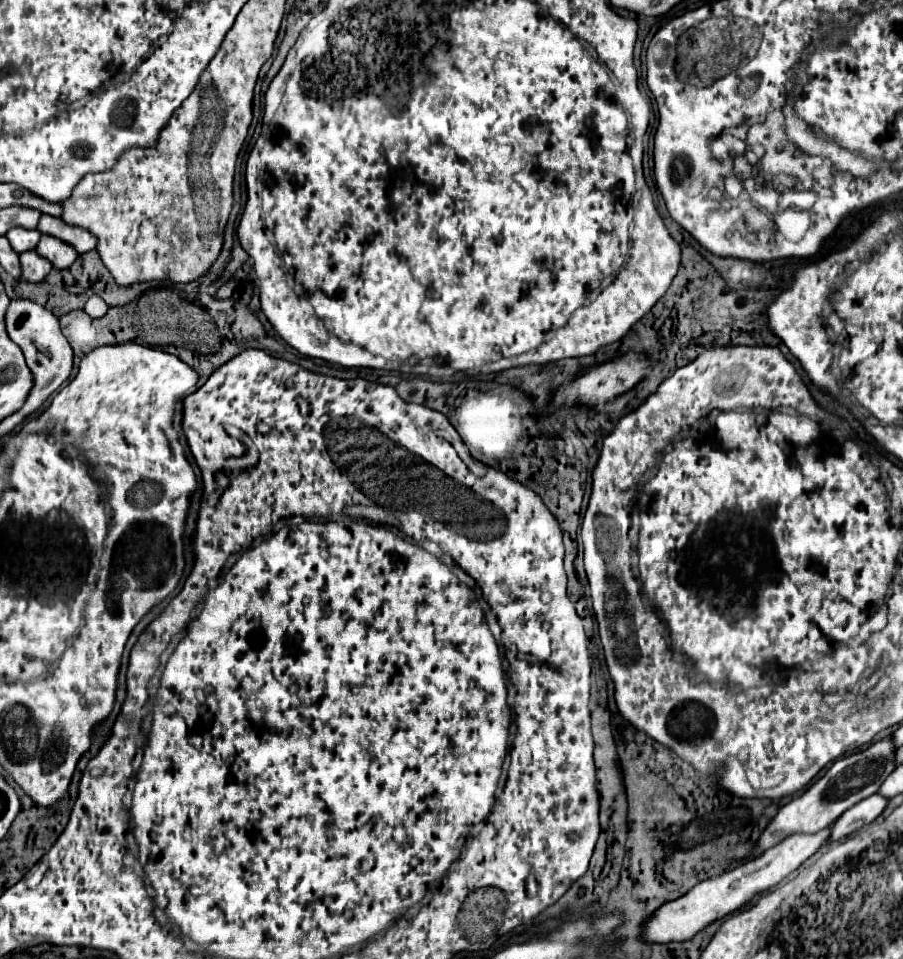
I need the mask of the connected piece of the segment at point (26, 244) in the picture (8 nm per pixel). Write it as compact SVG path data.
M13 227L11 231L7 231L5 235L11 243L11 247L17 251L17 253L23 253L23 251L29 251L29 249L35 249L37 247L37 241L39 241L39 231L31 229L23 229L23 227Z

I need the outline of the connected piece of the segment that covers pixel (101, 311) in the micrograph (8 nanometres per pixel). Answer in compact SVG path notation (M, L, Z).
M91 295L89 301L85 303L85 313L89 317L103 317L107 313L107 309L109 309L107 303L99 295Z

